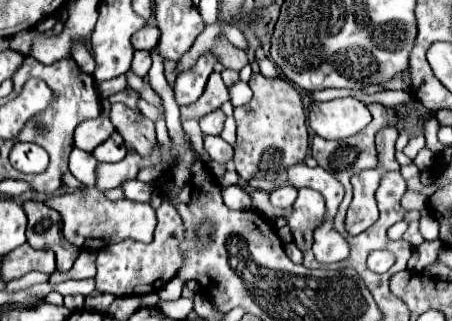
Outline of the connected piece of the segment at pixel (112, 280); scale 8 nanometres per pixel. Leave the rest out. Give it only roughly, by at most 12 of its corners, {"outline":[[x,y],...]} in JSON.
{"outline":[[170,198],[150,244],[124,240],[96,260],[96,290],[142,296],[184,266]]}

